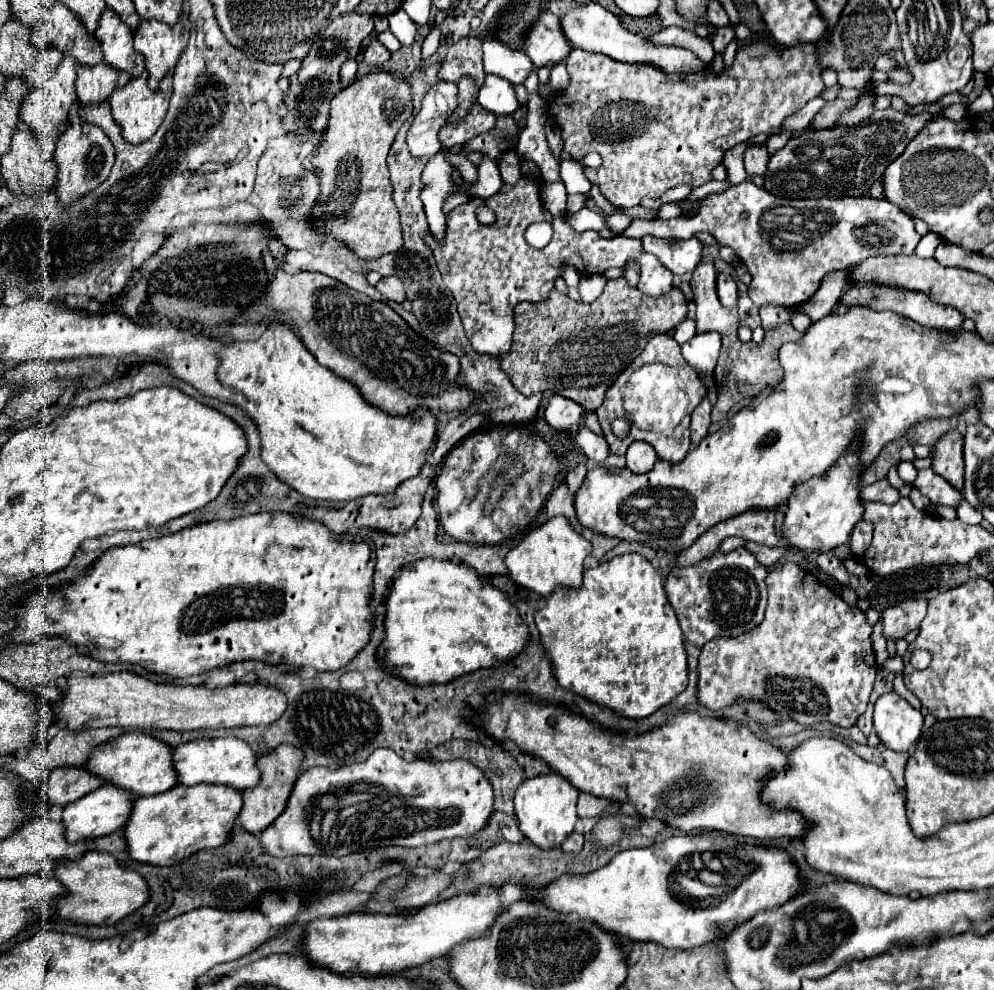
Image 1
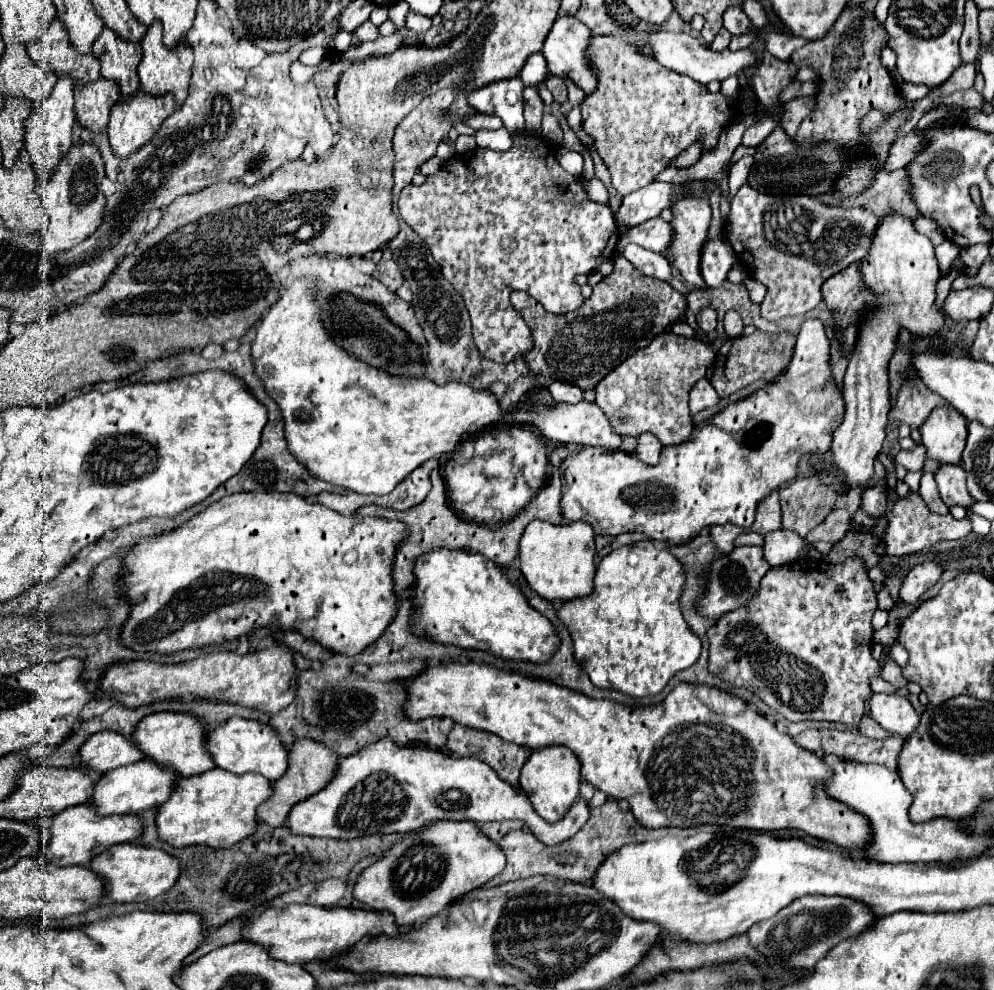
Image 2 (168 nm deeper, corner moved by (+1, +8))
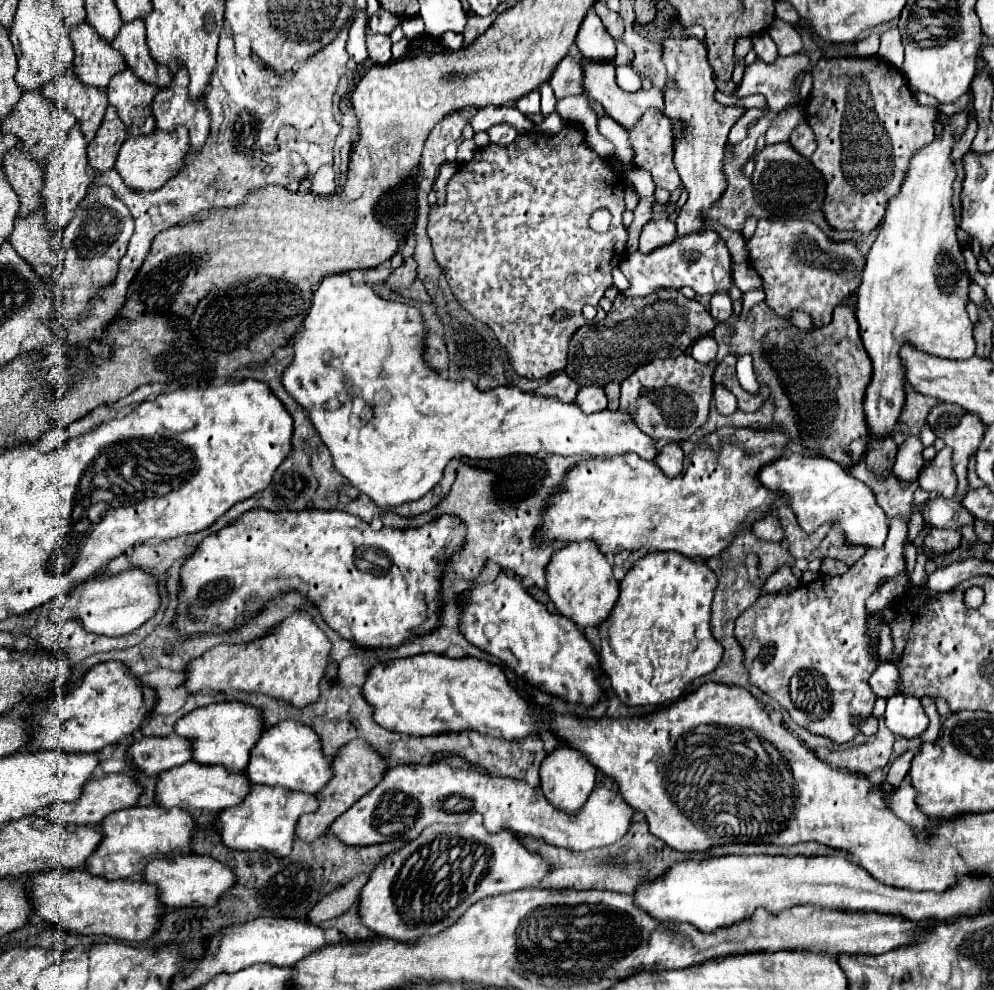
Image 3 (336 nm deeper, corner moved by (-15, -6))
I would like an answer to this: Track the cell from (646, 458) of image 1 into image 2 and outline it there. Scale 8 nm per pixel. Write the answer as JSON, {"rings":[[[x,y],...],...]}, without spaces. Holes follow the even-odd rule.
{"rings":[[[644,433],[638,437],[636,457],[640,461],[644,461],[646,465],[656,465],[658,457],[660,457],[660,449],[662,449],[662,443],[652,433]]]}

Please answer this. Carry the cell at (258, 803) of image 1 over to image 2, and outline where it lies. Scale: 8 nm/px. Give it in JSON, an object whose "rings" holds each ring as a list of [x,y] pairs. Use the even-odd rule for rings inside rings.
{"rings":[[[296,739],[288,749],[288,769],[284,777],[280,777],[280,781],[272,783],[272,797],[258,805],[256,819],[272,827],[282,827],[292,805],[320,791],[332,779],[332,773],[336,771],[336,761],[338,761],[338,755],[326,749],[322,743],[316,743],[312,739]]]}

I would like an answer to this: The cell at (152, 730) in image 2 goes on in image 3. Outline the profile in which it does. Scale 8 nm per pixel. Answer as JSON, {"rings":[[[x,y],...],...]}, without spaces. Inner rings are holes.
{"rings":[[[212,703],[200,709],[194,709],[176,723],[176,733],[192,741],[194,761],[204,765],[224,765],[230,771],[244,771],[250,759],[252,747],[258,743],[264,731],[264,713],[246,703]]]}

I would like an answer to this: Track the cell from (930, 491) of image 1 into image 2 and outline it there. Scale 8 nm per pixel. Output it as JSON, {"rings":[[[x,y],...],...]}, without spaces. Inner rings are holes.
{"rings":[[[942,465],[936,473],[934,479],[938,483],[942,501],[952,507],[952,505],[962,505],[962,507],[970,507],[974,503],[974,499],[970,497],[968,489],[966,489],[966,477],[964,477],[964,469],[960,465]]]}

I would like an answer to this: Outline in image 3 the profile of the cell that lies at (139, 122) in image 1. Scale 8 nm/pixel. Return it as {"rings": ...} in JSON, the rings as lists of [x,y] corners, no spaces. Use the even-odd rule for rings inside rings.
{"rings":[[[178,127],[172,133],[154,131],[144,137],[128,137],[118,153],[114,169],[120,173],[122,181],[128,185],[128,189],[148,193],[148,191],[160,189],[168,179],[172,179],[176,173],[180,173],[188,151],[190,151],[190,143],[188,143],[186,127]]]}

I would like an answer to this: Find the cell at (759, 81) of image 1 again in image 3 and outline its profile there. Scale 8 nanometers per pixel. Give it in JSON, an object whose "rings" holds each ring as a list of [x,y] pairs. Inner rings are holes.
{"rings":[[[646,111],[640,123],[628,131],[634,145],[636,167],[652,173],[656,187],[674,191],[680,185],[678,171],[672,161],[672,127],[670,121],[658,111]]]}

